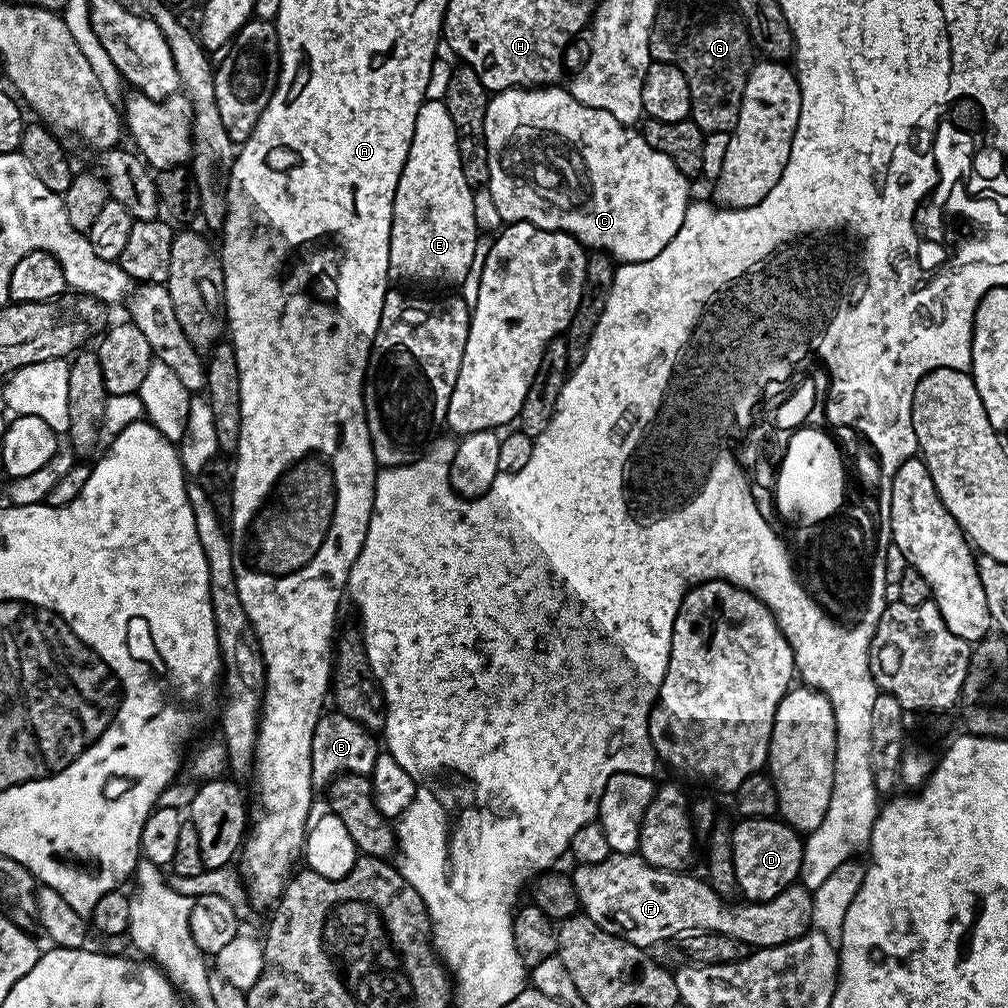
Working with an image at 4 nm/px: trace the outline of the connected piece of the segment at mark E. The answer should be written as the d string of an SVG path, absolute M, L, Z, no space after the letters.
M425 100L414 122L414 138L410 142L410 154L406 154L406 166L402 166L402 178L398 178L398 190L394 194L392 229L390 230L390 266L388 275L396 280L437 280L440 284L460 284L468 276L472 263L477 263L476 236L478 229L474 218L474 189L462 174L462 158L458 154L458 138L454 130L454 118L443 100Z

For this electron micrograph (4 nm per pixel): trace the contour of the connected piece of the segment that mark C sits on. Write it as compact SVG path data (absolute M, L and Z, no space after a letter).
M560 87L507 88L495 93L489 99L484 119L484 141L490 158L490 178L486 187L490 198L494 198L494 206L498 210L501 221L508 224L526 222L538 226L542 230L565 232L574 237L579 244L583 244L585 249L592 252L604 252L607 256L611 256L613 261L620 264L646 262L650 258L662 254L662 250L666 250L666 246L674 238L674 234L678 234L686 216L690 203L689 177L681 174L678 166L674 166L674 162L670 162L670 158L666 158L666 154L654 150L654 146L650 146L650 142L646 142L646 138L635 127L618 122L618 118L614 118L614 114L610 114L606 110L598 110L594 106L586 106L582 102L578 102L572 97L572 93L567 87Z

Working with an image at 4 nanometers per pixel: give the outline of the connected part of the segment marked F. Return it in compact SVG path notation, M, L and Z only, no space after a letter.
M613 854L602 862L576 864L573 869L572 885L583 915L612 936L645 950L651 949L651 944L698 932L721 932L752 950L773 948L804 935L810 928L812 892L799 882L769 900L739 902L727 908L707 879L655 868L638 854Z

